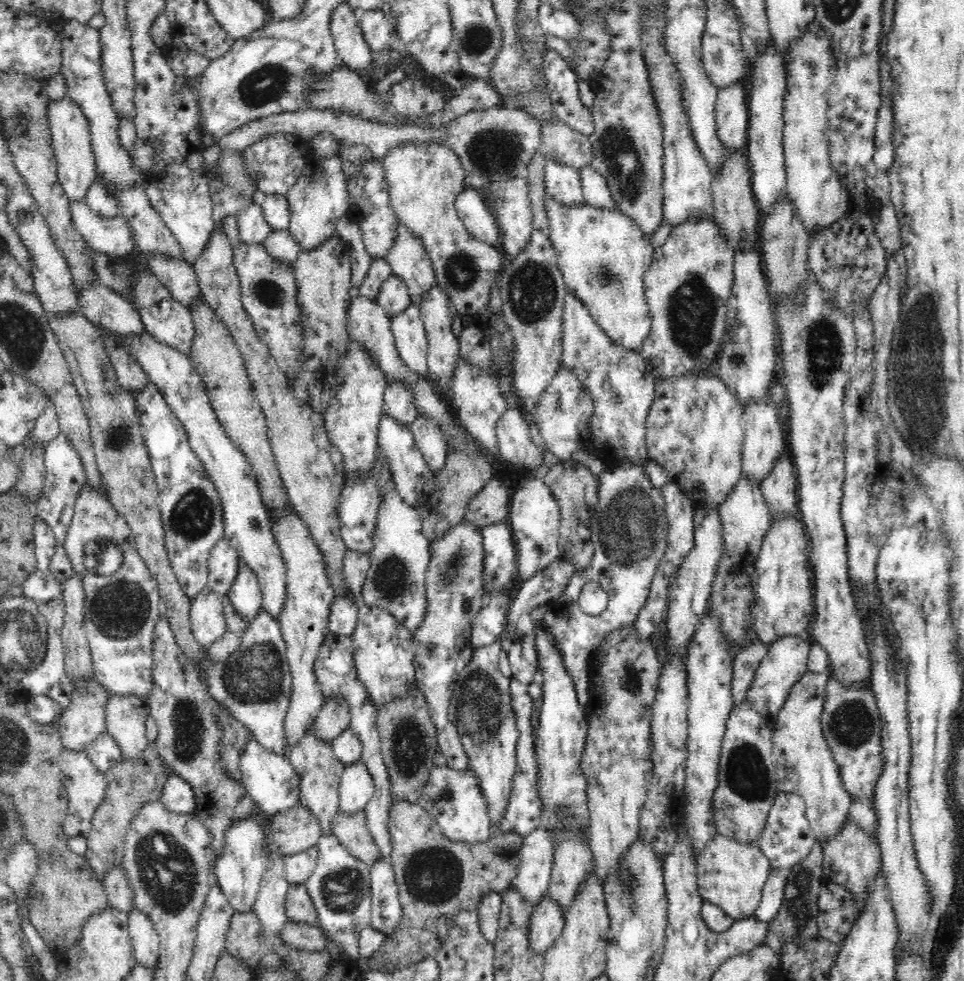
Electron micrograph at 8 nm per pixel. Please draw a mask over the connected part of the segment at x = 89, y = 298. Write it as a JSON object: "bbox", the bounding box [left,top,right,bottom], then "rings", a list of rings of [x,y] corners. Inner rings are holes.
{"bbox":[77,283,146,335],"rings":[[[92,283],[78,294],[77,299],[79,310],[83,312],[83,315],[95,325],[99,324],[101,328],[108,328],[118,335],[139,335],[146,331],[141,314],[134,304],[107,286]]]}

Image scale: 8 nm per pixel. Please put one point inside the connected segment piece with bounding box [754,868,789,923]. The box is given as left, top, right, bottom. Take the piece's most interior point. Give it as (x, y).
(773, 892)

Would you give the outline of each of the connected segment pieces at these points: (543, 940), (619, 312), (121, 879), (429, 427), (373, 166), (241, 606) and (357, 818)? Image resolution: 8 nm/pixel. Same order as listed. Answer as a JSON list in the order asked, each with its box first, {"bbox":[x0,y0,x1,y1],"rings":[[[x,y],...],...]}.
[{"bbox":[530,893,565,955],"rings":[[[546,893],[543,899],[535,906],[530,918],[530,947],[538,955],[553,946],[562,934],[565,925],[564,914],[560,905]]]},{"bbox":[544,192,655,351],"rings":[[[548,192],[545,194],[544,202],[548,221],[550,221],[551,241],[567,291],[584,303],[596,324],[616,345],[630,351],[641,351],[642,343],[650,334],[652,324],[652,315],[645,297],[645,284],[643,283],[644,275],[650,268],[655,253],[650,236],[645,235],[634,220],[621,214],[617,209],[598,209],[590,204],[565,208],[560,201],[552,199]]]},{"bbox":[103,865,135,914],"rings":[[[118,865],[106,871],[103,876],[103,887],[107,894],[108,904],[113,909],[128,914],[135,907],[134,893],[123,866]]]},{"bbox":[410,416,447,474],"rings":[[[418,416],[410,430],[430,471],[436,474],[446,464],[447,457],[446,435],[442,427],[430,418]]]},{"bbox":[347,160,397,257],"rings":[[[382,160],[366,161],[361,164],[360,172],[353,178],[347,180],[349,192],[350,214],[358,222],[363,234],[363,243],[367,251],[374,257],[384,257],[394,246],[397,237],[397,215],[391,208],[389,197],[389,184],[384,177]]]},{"bbox":[227,558,263,622],"rings":[[[239,558],[238,576],[230,586],[227,597],[234,605],[235,612],[238,612],[239,616],[244,616],[249,622],[254,621],[262,611],[263,595],[258,578],[242,558]]]},{"bbox":[331,809,384,865],"rings":[[[365,809],[355,813],[339,810],[331,826],[332,833],[358,860],[371,865],[375,860],[384,857],[370,835]]]}]

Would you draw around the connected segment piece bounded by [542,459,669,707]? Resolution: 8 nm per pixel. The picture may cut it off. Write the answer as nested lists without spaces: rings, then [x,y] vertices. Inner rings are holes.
[[[622,459],[621,464],[606,464],[603,473],[597,476],[599,482],[599,501],[594,508],[588,528],[590,529],[590,540],[594,545],[594,556],[592,564],[586,570],[575,570],[574,575],[562,596],[554,598],[545,604],[546,614],[542,622],[545,630],[550,635],[554,635],[564,667],[574,679],[578,702],[580,706],[586,706],[590,698],[590,661],[591,656],[599,650],[601,642],[610,632],[618,632],[626,626],[632,626],[638,619],[642,608],[649,598],[652,582],[654,581],[656,570],[660,562],[664,559],[668,546],[668,515],[666,514],[666,499],[662,495],[662,489],[652,487],[652,481],[648,473],[644,471],[644,466],[632,463],[628,459]],[[594,582],[607,593],[607,607],[598,615],[585,614],[579,606],[579,595],[582,588],[588,583]]]

